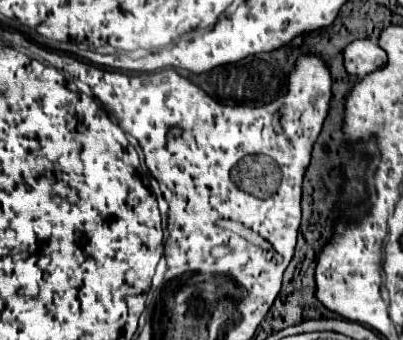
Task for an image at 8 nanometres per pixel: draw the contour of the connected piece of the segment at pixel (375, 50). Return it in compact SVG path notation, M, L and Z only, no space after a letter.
M357 39L343 51L343 65L349 75L363 77L385 65L385 51L371 39Z

